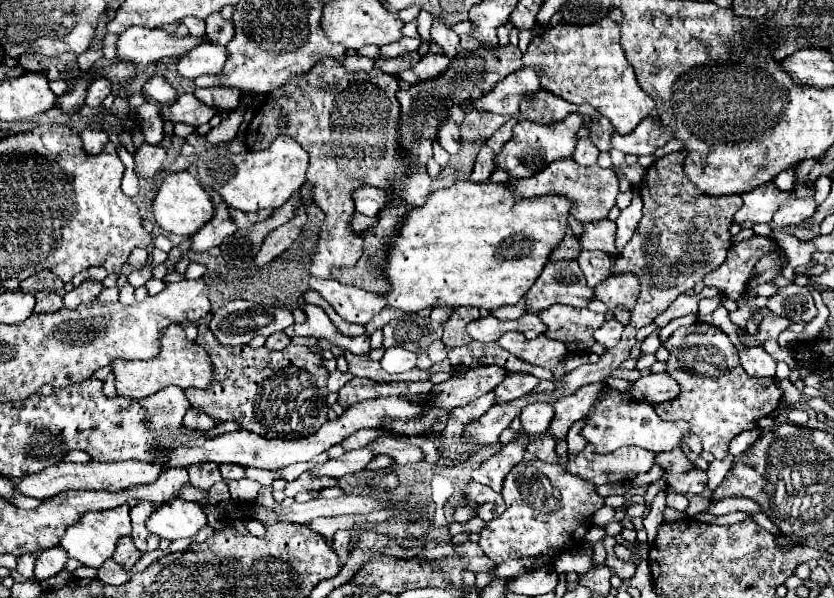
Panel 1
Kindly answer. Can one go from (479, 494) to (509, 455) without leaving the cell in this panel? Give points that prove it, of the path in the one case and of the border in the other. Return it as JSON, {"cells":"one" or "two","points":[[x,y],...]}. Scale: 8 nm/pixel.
{"cells":"two","points":[[472,480],[490,487],[497,493],[501,493]]}

